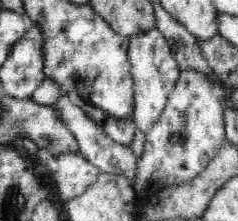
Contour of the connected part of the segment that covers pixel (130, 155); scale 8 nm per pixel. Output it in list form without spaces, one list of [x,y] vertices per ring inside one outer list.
[[[63,94],[54,106],[60,112],[60,117],[64,120],[68,129],[73,131],[73,135],[75,135],[75,139],[79,144],[79,153],[85,159],[87,158],[89,163],[99,168],[100,172],[123,176],[132,183],[134,182],[135,178],[137,178],[137,170],[139,170],[139,159],[135,157],[131,146],[125,148],[121,144],[114,142],[109,136],[106,136],[101,128],[95,125],[93,120],[85,114],[85,111],[75,106],[66,94]]]

